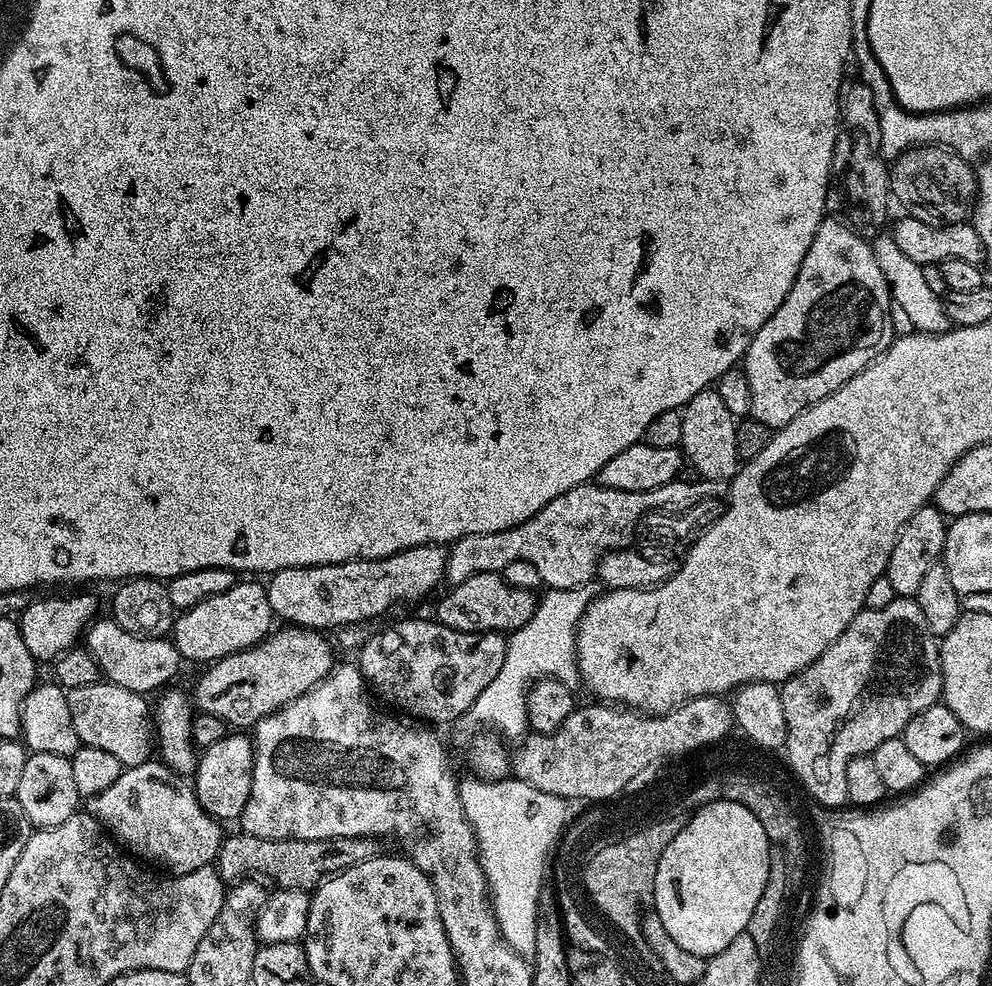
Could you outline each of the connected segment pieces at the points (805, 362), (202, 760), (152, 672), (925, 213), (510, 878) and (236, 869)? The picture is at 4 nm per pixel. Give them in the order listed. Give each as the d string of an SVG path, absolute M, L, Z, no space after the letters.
M825 218L818 226L818 234L814 234L814 242L810 242L810 250L806 250L806 258L802 258L802 266L798 270L798 278L794 278L794 286L790 286L790 294L786 294L782 306L778 306L778 310L774 310L774 314L764 323L762 330L758 330L758 334L754 334L750 346L744 351L742 367L746 374L746 382L750 382L751 419L764 424L769 430L785 428L795 416L802 414L802 410L806 410L810 405L817 404L822 398L834 394L846 381L854 378L866 366L874 363L876 357L881 356L892 345L894 339L890 322L892 303L892 294L888 290L883 267L878 262L871 243L857 229L845 223L843 219Z
M233 731L224 736L222 742L214 742L214 746L203 749L196 761L194 773L195 794L202 810L219 822L239 821L250 798L253 766L252 736L243 731Z
M97 618L88 625L86 649L96 660L105 681L143 694L155 693L171 685L168 683L175 678L176 671L182 665L180 651L171 639L135 636L122 630L122 626L111 618Z
M917 146L895 157L890 168L890 192L908 204L910 216L932 227L969 219L976 198L976 168L948 148Z
M515 778L467 779L459 781L460 801L476 835L480 865L488 880L492 912L496 915L500 935L515 952L530 954L534 950L538 898L545 887L544 859L547 856L549 859L565 831L566 801Z
M237 833L223 839L217 854L216 869L222 880L238 882L249 878L263 878L265 881L273 880L277 889L293 888L309 894L315 892L331 876L350 870L350 866L358 866L358 862L366 862L382 852L381 841L371 836L321 840L263 840L257 836Z

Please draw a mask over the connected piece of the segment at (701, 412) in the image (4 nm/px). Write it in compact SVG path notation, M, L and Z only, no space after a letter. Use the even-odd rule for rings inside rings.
M705 390L694 394L690 402L682 409L682 438L680 448L684 459L694 469L698 470L701 480L731 481L736 475L742 459L739 456L736 441L737 417L726 410L726 402L715 390Z

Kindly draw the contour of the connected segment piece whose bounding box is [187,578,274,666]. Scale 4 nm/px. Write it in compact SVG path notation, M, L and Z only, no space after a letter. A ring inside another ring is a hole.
M244 578L230 590L214 594L204 602L204 650L187 652L193 665L207 666L235 652L241 652L260 643L274 628L274 617L267 587L255 584L255 579Z

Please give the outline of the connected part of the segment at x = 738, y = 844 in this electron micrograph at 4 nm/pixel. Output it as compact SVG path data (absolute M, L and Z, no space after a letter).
M716 800L697 807L692 817L684 820L684 828L662 850L658 870L654 874L653 905L664 924L672 924L678 944L700 948L708 940L726 940L728 932L736 932L736 924L750 922L762 890L770 878L770 858L774 848L769 843L761 822L744 805L736 801Z

